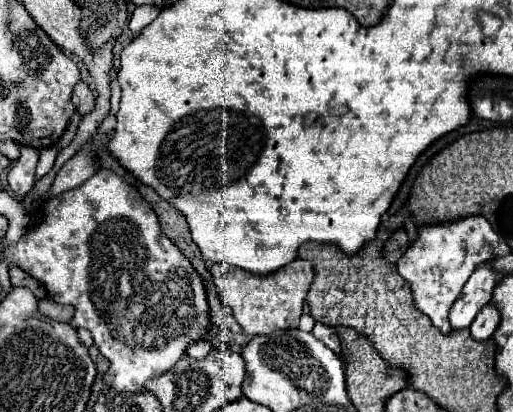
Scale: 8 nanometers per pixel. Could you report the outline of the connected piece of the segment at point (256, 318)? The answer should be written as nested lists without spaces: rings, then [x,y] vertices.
[[[297,258],[269,276],[255,276],[229,264],[213,264],[211,275],[221,302],[239,322],[243,332],[257,336],[271,334],[275,330],[293,330],[299,326],[305,296],[313,282],[313,266],[309,260]]]

